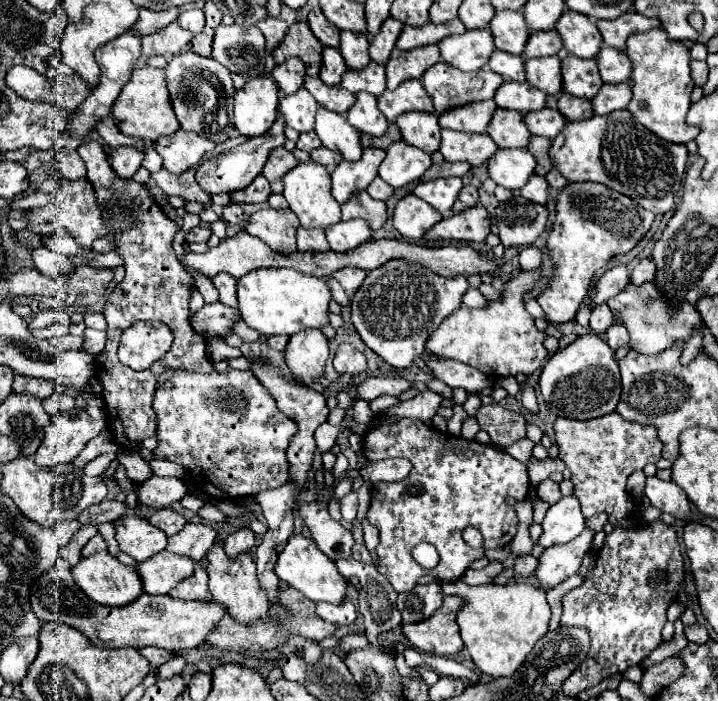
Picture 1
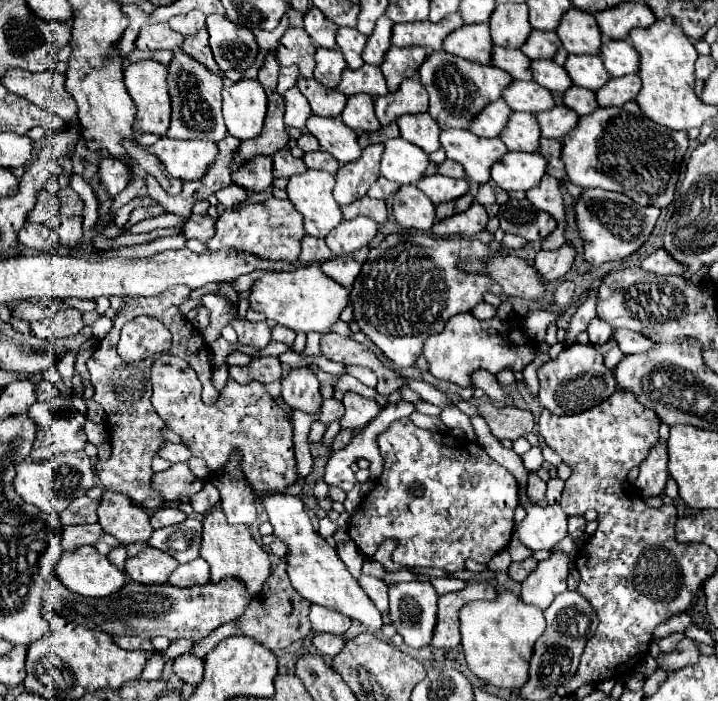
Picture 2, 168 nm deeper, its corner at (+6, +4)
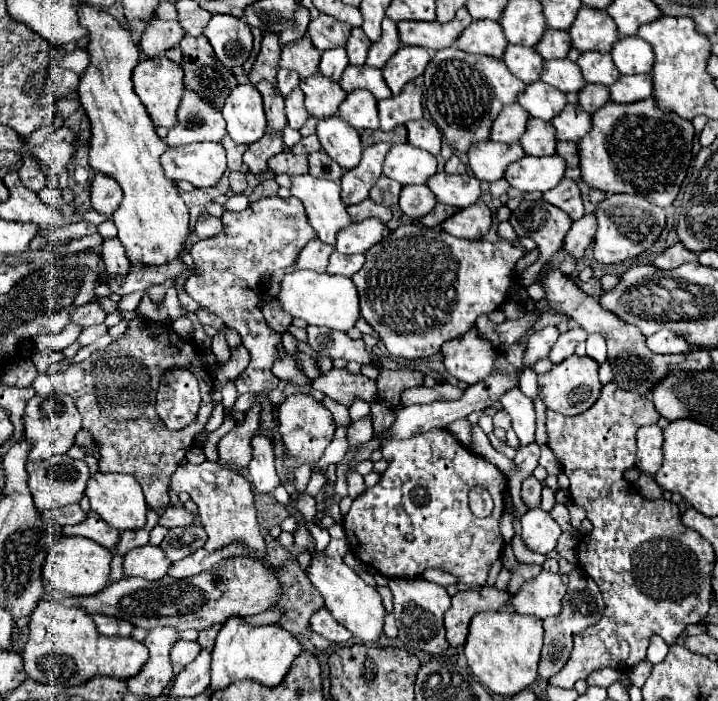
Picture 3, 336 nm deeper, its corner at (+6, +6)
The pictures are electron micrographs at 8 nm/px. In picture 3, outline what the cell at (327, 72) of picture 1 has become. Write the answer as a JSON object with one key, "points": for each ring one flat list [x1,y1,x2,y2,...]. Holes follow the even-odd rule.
{"points":[[336,47,336,49,328,49,320,53,320,73,332,81,340,81,342,71,348,65,348,55,344,47]]}

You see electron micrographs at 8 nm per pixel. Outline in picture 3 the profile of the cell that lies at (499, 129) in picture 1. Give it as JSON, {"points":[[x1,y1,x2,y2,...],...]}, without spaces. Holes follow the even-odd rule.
{"points":[[530,117,530,125,526,125,526,133,522,135,520,145,528,155,536,157,554,155,556,153,554,127,548,121,538,121]]}

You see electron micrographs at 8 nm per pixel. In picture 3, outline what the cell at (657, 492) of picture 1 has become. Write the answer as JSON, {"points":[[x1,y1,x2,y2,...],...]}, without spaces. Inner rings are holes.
{"points":[[646,425,646,427,638,429,636,467,640,473,654,477,654,473,660,469,660,465,662,465,662,441,664,441,664,437,662,437,662,429,658,425]]}

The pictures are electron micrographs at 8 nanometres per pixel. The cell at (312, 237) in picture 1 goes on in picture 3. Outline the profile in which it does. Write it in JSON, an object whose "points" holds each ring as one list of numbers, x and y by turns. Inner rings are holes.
{"points":[[314,239,298,253,298,259,294,261,292,267,294,269,312,269,316,273,324,273,328,267,328,257,332,251,334,251,332,245,326,245,320,239]]}

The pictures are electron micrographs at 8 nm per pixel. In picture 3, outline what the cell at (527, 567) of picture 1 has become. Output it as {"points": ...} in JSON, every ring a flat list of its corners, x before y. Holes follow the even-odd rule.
{"points":[[506,545,504,553,502,553,502,563,504,567,510,571,510,583,508,583,508,593,516,593,524,581,536,577,542,571,542,565,534,565,534,563,522,563,514,557,512,549]]}

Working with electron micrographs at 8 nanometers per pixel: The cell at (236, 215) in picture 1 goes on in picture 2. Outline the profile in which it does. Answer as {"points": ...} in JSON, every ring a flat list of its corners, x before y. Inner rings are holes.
{"points":[[236,183,220,189,216,193,218,201,226,207,226,209,232,209,232,207,240,207,244,201,246,201,246,189,244,187,238,187]]}

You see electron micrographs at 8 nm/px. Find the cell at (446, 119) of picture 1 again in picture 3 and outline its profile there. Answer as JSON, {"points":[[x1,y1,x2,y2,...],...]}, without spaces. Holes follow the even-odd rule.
{"points":[[518,103,502,107,502,113,498,113,490,129,490,139,502,141,502,143,518,143,520,135,526,129,528,117,530,115]]}

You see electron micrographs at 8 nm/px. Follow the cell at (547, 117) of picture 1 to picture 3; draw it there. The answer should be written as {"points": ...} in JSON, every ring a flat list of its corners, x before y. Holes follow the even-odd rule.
{"points":[[566,105,554,121,550,121,556,129,558,141,574,141,578,143,590,131,590,113,586,113,580,105]]}

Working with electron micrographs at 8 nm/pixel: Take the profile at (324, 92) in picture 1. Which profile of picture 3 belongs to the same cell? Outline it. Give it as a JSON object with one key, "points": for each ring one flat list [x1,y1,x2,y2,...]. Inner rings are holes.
{"points":[[322,73,300,81,300,89,306,95,306,111,316,119,326,119,338,113,338,105,344,101,346,93,338,83,330,81]]}

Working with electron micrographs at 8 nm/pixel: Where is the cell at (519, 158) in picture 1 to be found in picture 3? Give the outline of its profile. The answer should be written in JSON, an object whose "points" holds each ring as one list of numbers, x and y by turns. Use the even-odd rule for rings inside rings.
{"points":[[524,155,522,161,506,167,504,179,518,191,548,191,564,177,566,163,558,155,532,157]]}

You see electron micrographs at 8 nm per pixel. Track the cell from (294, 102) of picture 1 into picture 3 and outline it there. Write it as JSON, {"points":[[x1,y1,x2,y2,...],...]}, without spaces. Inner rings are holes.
{"points":[[294,89,288,97,286,97,286,115,288,115,288,125,292,129,300,129,306,121,308,121,308,113,302,101,302,91]]}

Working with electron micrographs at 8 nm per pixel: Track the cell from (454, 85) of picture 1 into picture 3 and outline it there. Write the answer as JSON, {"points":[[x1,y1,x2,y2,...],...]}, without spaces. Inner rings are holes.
{"points":[[458,47,440,49,424,71,426,85,426,107,432,115,434,125,444,133,448,143,466,153,476,141,488,141,490,125,498,111,516,101,516,95,526,87,518,77,502,65,502,59,486,55,470,55]]}

